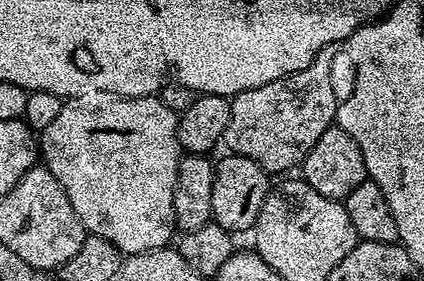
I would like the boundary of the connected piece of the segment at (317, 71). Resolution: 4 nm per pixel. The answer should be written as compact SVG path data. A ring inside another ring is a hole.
M325 48L315 56L313 63L309 63L309 67L293 75L273 79L273 83L265 83L265 87L253 87L253 91L241 91L236 97L230 98L226 148L245 159L253 159L253 163L257 163L268 175L283 173L294 165L296 168L313 143L317 143L317 139L321 139L321 135L325 135L325 131L335 125L337 96L335 85L331 82L331 53L330 48Z

